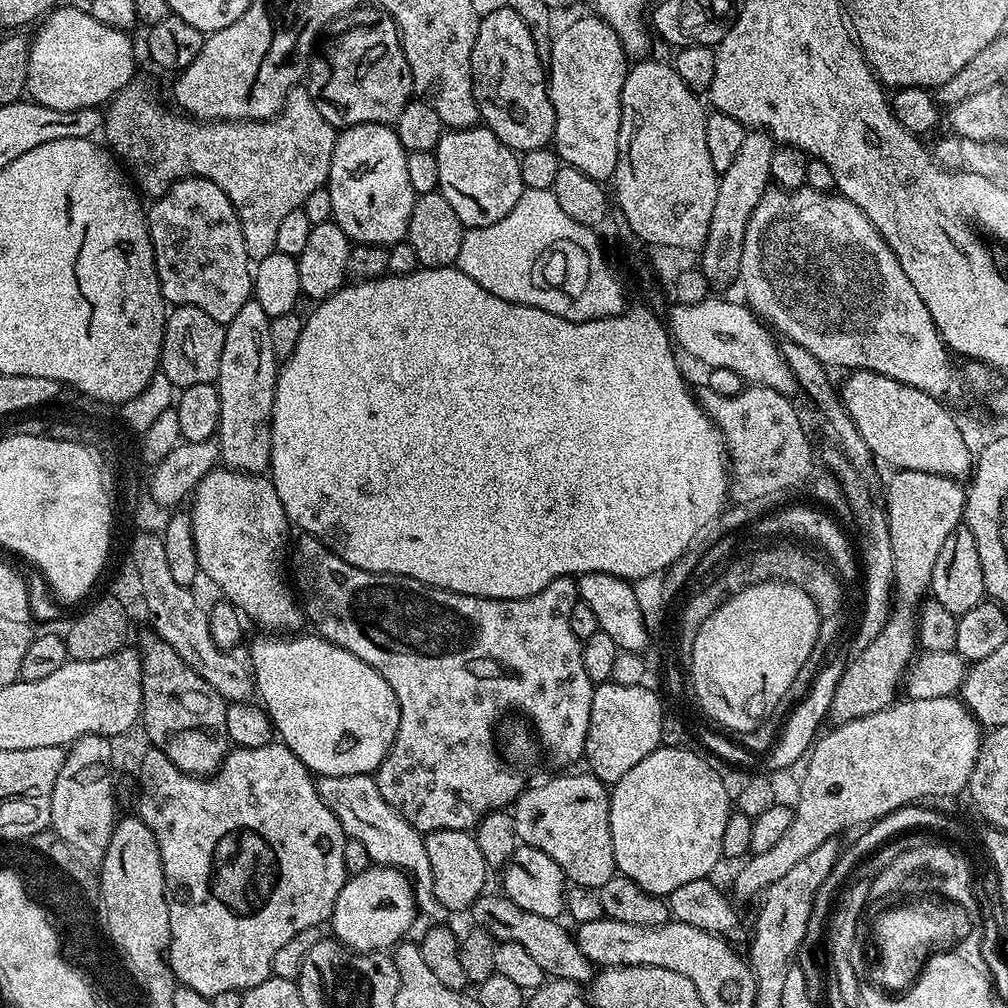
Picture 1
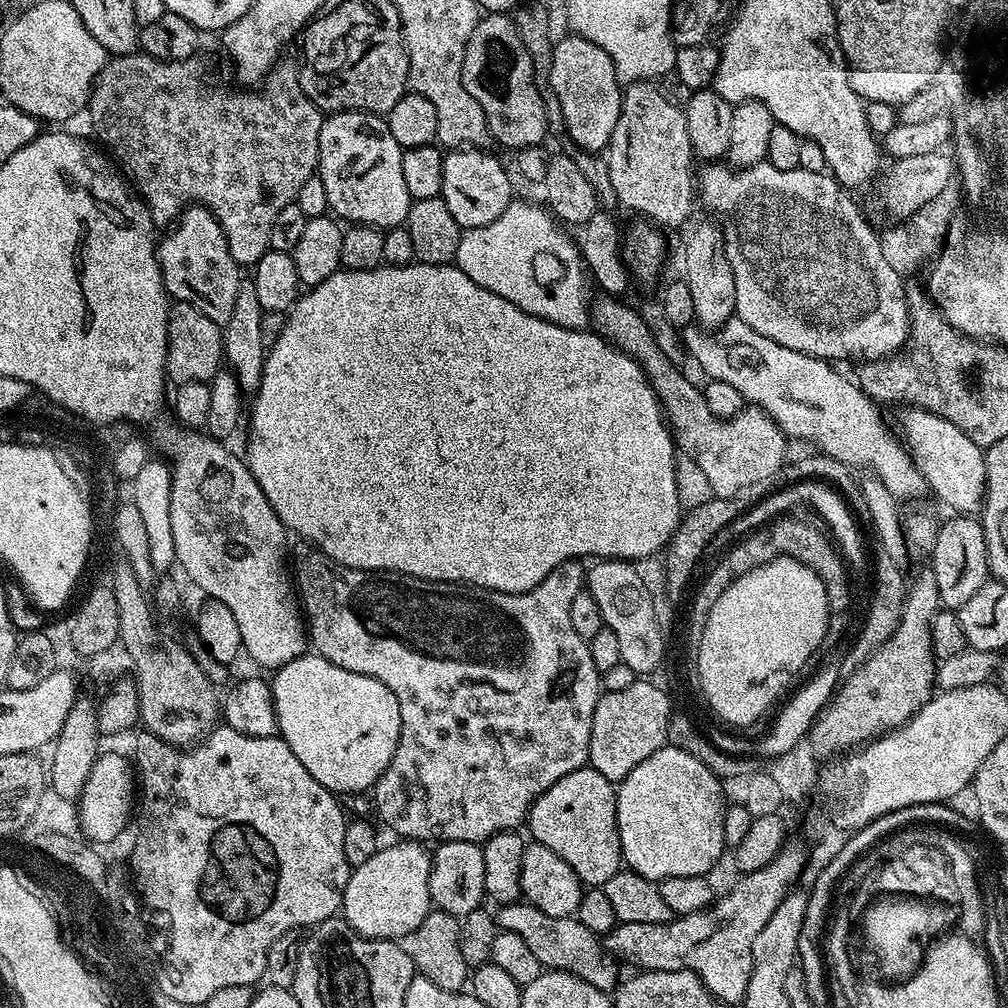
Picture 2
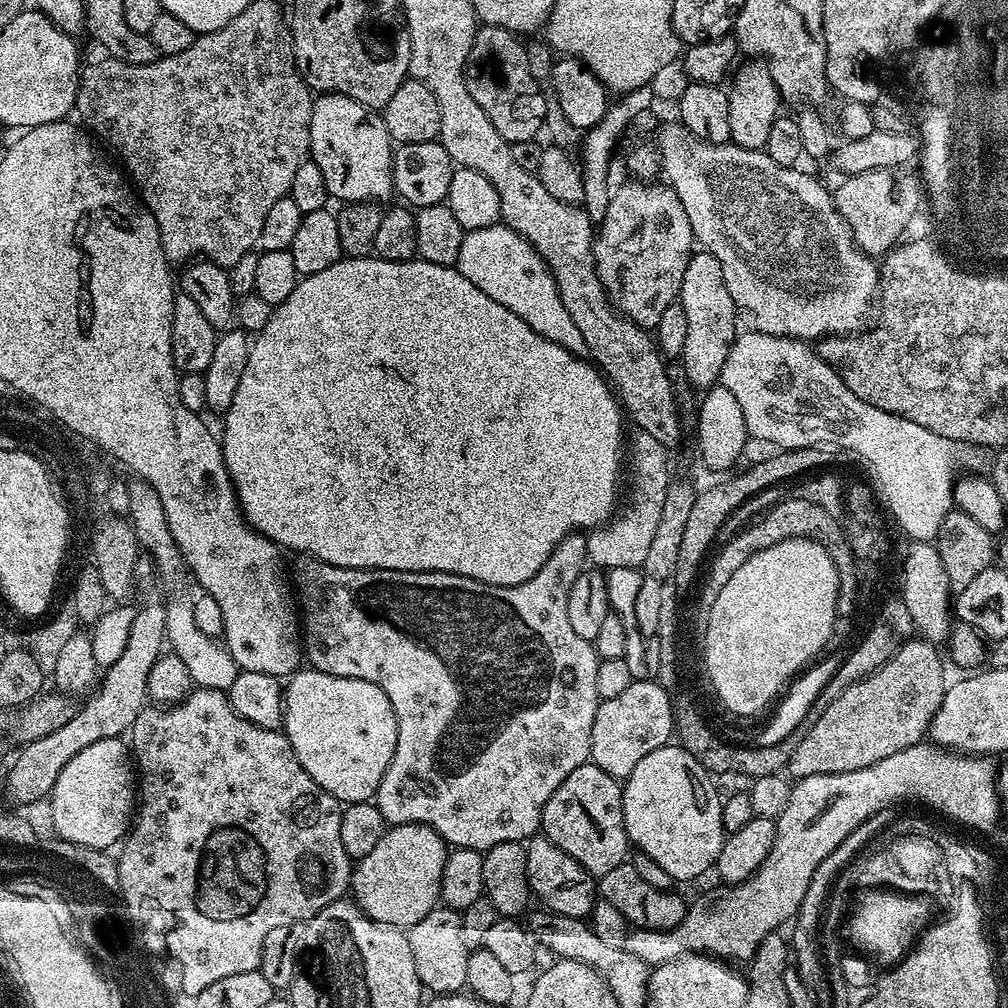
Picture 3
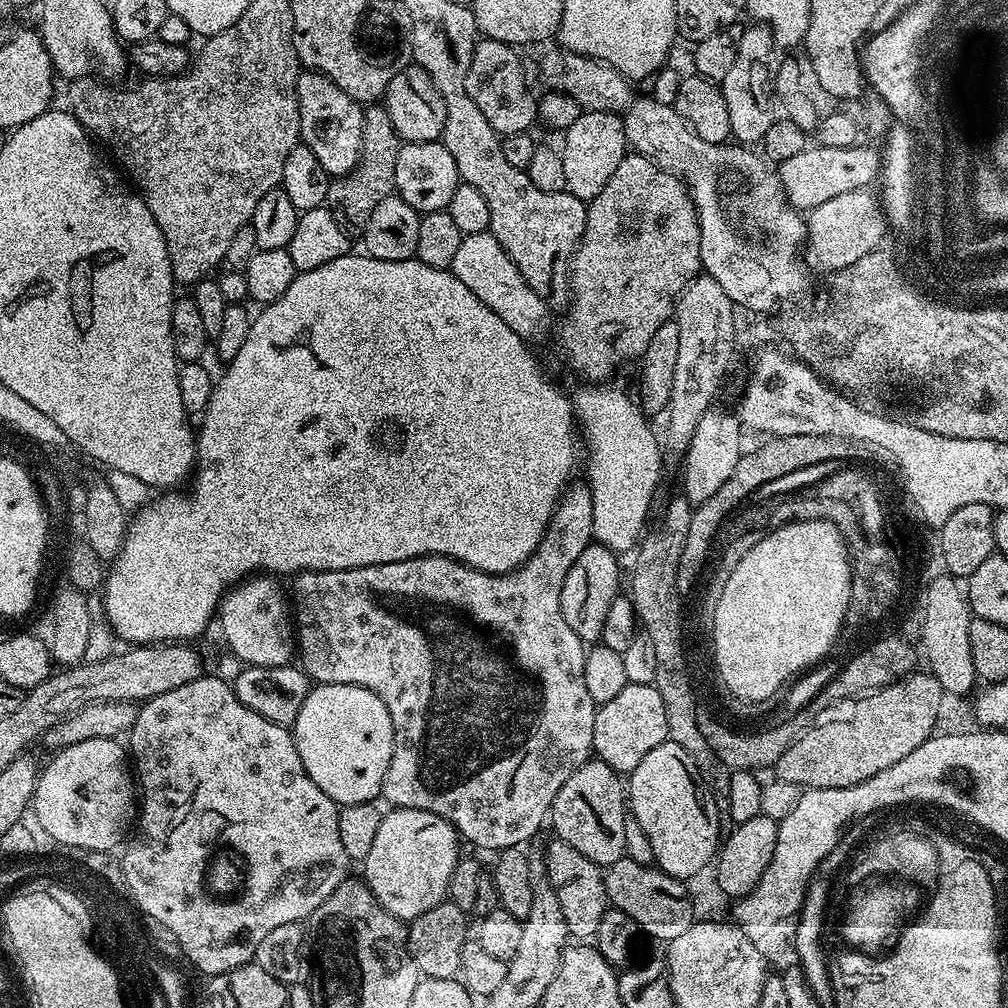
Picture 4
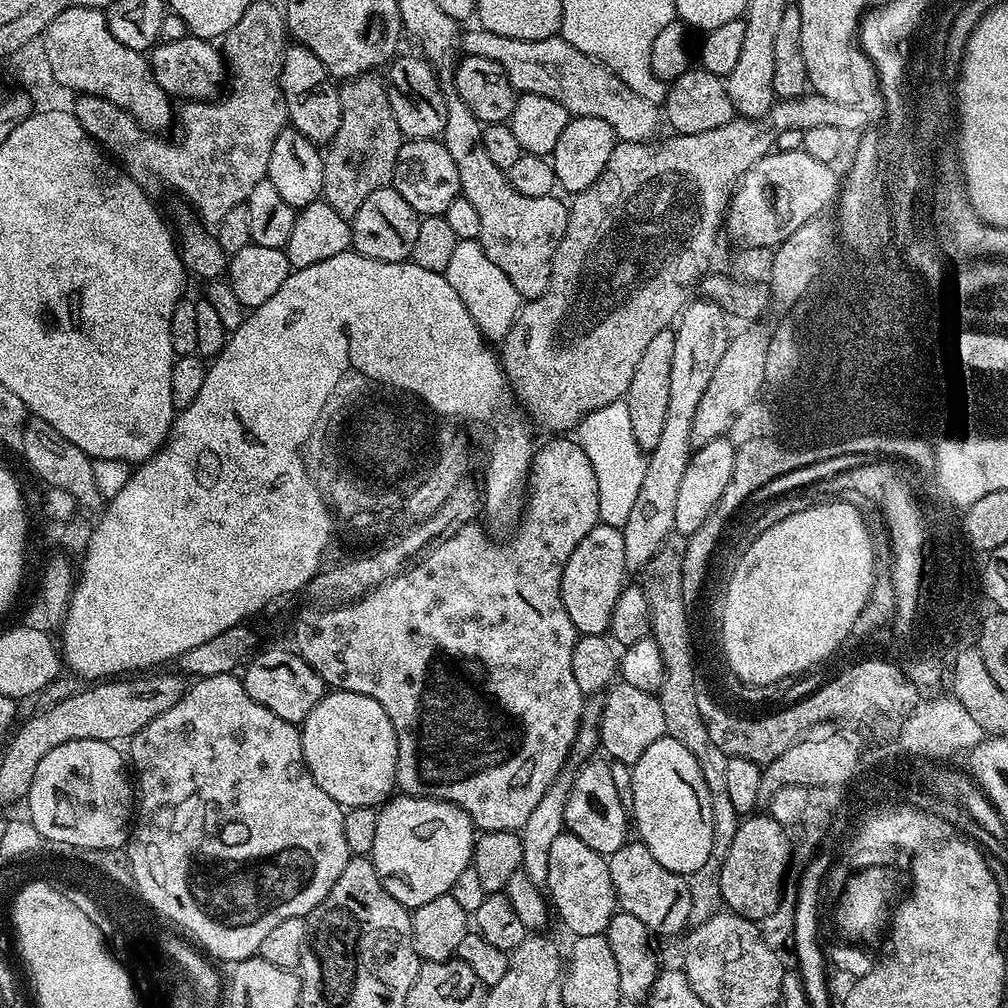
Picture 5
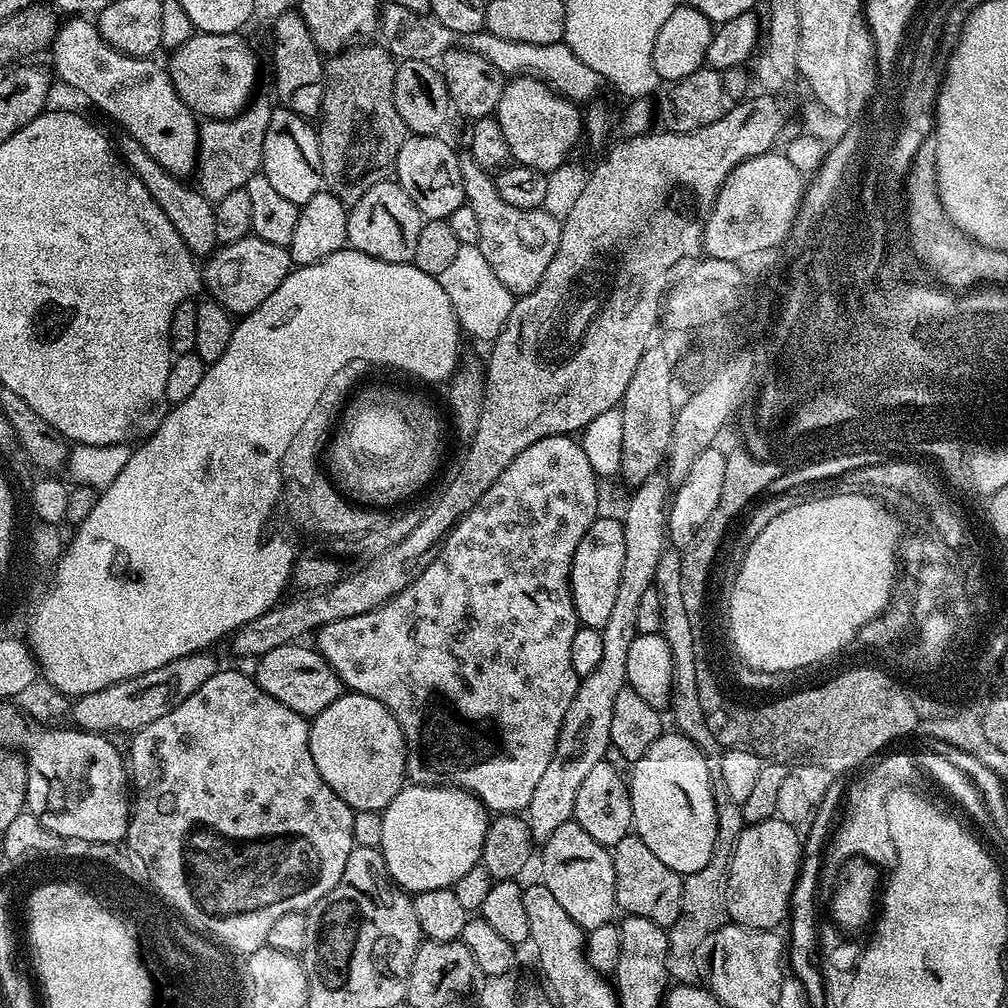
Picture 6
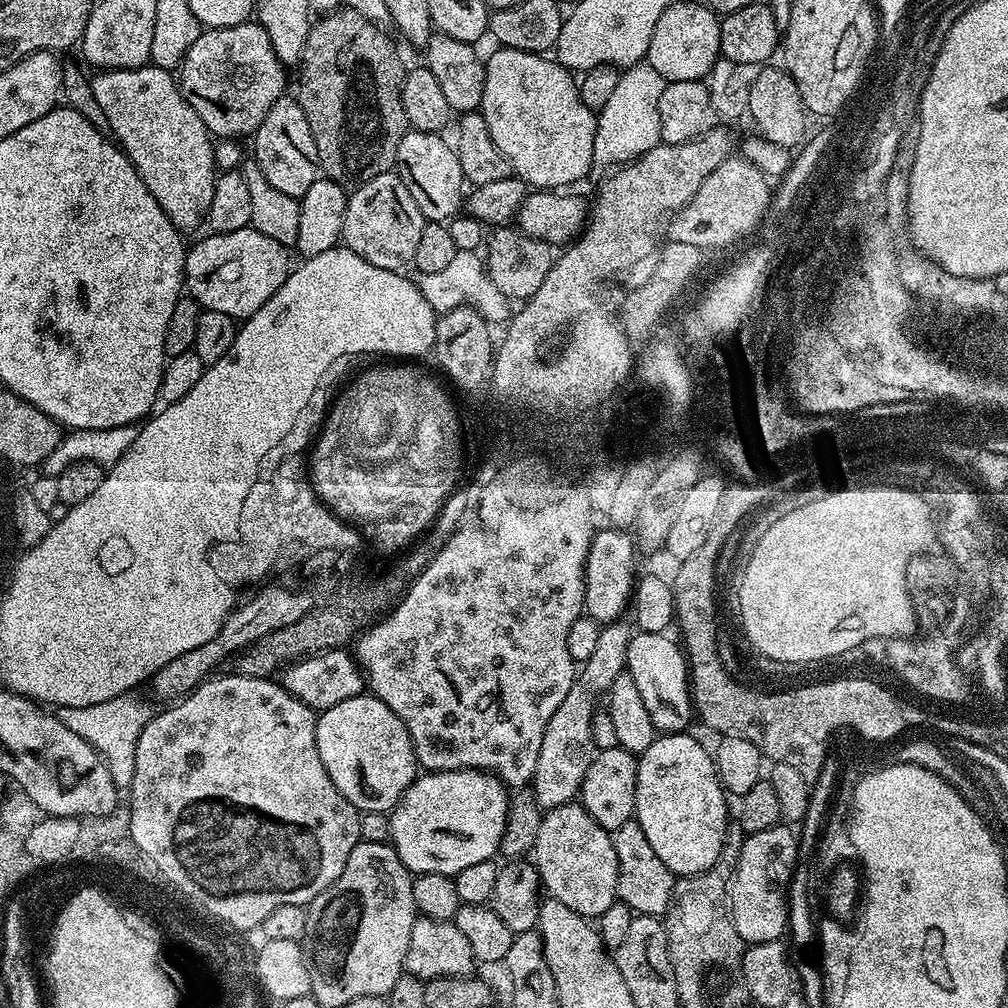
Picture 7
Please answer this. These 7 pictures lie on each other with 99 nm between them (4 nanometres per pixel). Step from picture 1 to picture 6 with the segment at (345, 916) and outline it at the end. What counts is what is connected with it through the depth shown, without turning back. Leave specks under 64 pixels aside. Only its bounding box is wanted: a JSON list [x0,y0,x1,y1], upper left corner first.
[379,783,490,894]

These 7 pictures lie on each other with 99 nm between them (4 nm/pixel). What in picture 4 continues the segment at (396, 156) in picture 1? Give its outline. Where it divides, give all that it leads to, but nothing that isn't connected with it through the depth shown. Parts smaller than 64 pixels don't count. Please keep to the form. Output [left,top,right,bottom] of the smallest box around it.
[296,70,365,177]

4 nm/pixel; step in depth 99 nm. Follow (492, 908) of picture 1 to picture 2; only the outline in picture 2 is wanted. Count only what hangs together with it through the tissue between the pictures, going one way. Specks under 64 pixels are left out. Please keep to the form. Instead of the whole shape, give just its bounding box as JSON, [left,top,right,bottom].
[494,902,621,994]

